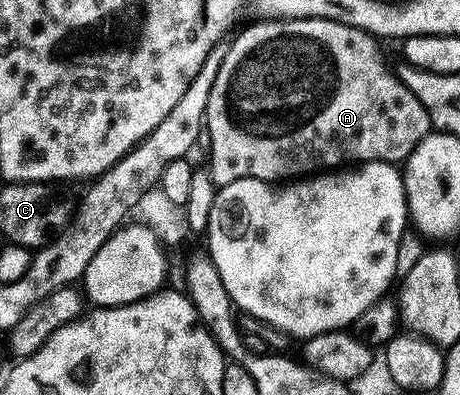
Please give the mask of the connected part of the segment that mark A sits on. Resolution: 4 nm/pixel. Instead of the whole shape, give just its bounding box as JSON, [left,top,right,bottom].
[206,19,433,188]

